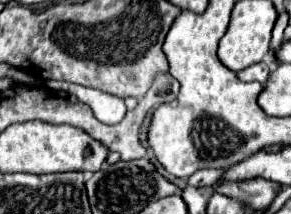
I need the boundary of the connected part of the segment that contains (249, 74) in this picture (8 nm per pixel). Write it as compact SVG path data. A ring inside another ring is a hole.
M257 62L251 68L245 68L245 70L237 72L237 76L243 82L261 82L261 84L265 84L265 80L269 78L269 72L271 72L271 66L267 62Z

